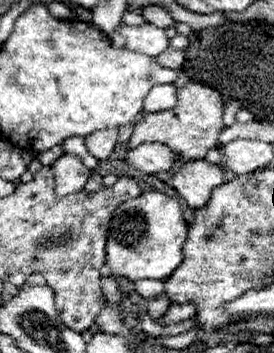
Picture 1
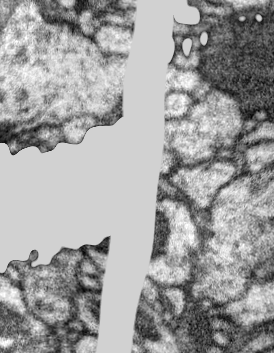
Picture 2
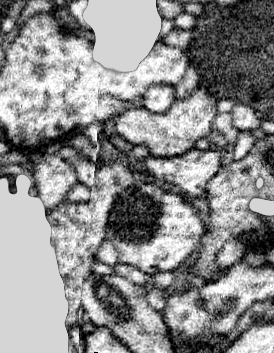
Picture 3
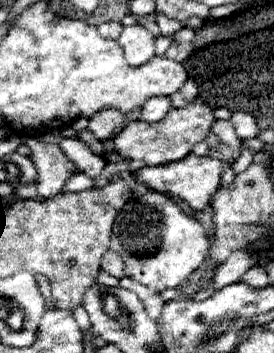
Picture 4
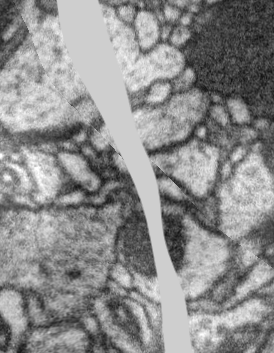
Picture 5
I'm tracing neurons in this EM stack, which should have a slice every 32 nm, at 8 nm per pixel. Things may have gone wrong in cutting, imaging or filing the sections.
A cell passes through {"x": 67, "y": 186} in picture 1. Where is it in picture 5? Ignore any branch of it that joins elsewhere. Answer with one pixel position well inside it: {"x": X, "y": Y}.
{"x": 49, "y": 179}

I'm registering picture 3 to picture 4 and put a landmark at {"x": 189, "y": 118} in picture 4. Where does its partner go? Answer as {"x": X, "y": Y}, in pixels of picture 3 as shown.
{"x": 191, "y": 113}

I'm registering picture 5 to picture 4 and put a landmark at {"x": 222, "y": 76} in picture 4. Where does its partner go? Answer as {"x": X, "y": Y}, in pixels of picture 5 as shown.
{"x": 217, "y": 61}

